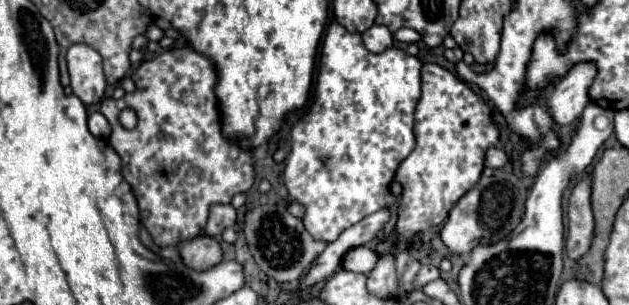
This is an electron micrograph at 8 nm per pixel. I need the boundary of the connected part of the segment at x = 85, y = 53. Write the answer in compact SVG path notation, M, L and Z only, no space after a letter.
M76 43L68 49L68 71L70 87L76 97L86 105L94 105L104 97L106 79L102 73L102 57L84 43Z

